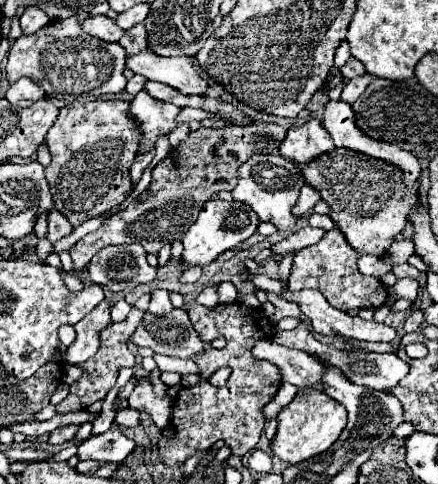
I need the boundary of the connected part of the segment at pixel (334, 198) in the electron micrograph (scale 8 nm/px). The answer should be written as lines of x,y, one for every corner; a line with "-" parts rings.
334,148
328,154
320,154
320,158
308,162
308,166
298,168
304,174
306,184
316,188
322,200
330,206
328,216
358,254
382,256
392,244
394,236
404,232
408,214
418,202
420,180
412,186
404,186
402,174
396,166
348,148

